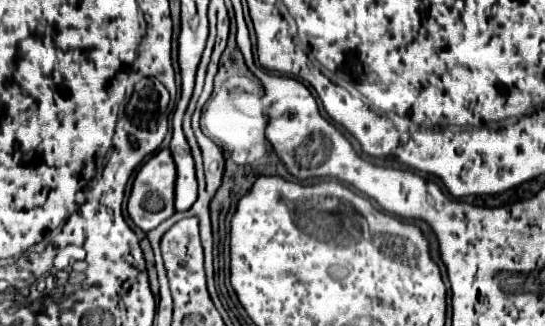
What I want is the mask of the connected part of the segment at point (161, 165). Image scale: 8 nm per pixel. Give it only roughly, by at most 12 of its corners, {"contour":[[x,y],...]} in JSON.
{"contour":[[157,151],[127,201],[145,233],[175,213],[175,163]]}

